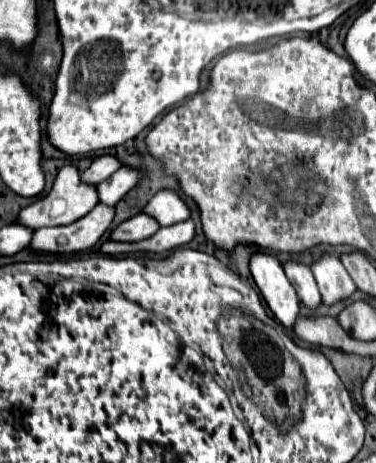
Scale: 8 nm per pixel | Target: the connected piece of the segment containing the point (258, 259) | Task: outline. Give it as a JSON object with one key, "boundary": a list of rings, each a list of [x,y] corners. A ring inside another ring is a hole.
{"boundary":[[[266,253],[252,255],[250,271],[252,271],[252,277],[254,277],[264,301],[268,303],[270,311],[274,313],[274,317],[286,329],[292,331],[294,321],[300,315],[300,301],[296,297],[292,283],[286,279],[284,269],[276,261],[276,257],[266,255]]]}

